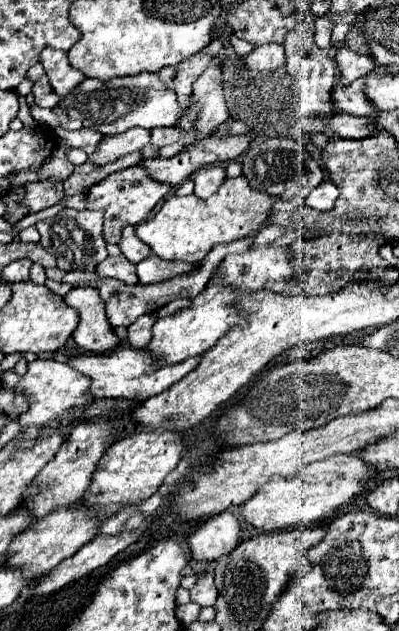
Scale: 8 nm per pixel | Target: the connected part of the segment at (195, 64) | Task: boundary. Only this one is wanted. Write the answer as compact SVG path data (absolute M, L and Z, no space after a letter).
M196 53L190 59L182 61L176 67L164 67L158 71L162 83L174 89L180 101L186 101L192 95L192 83L202 75L210 63L210 55Z

